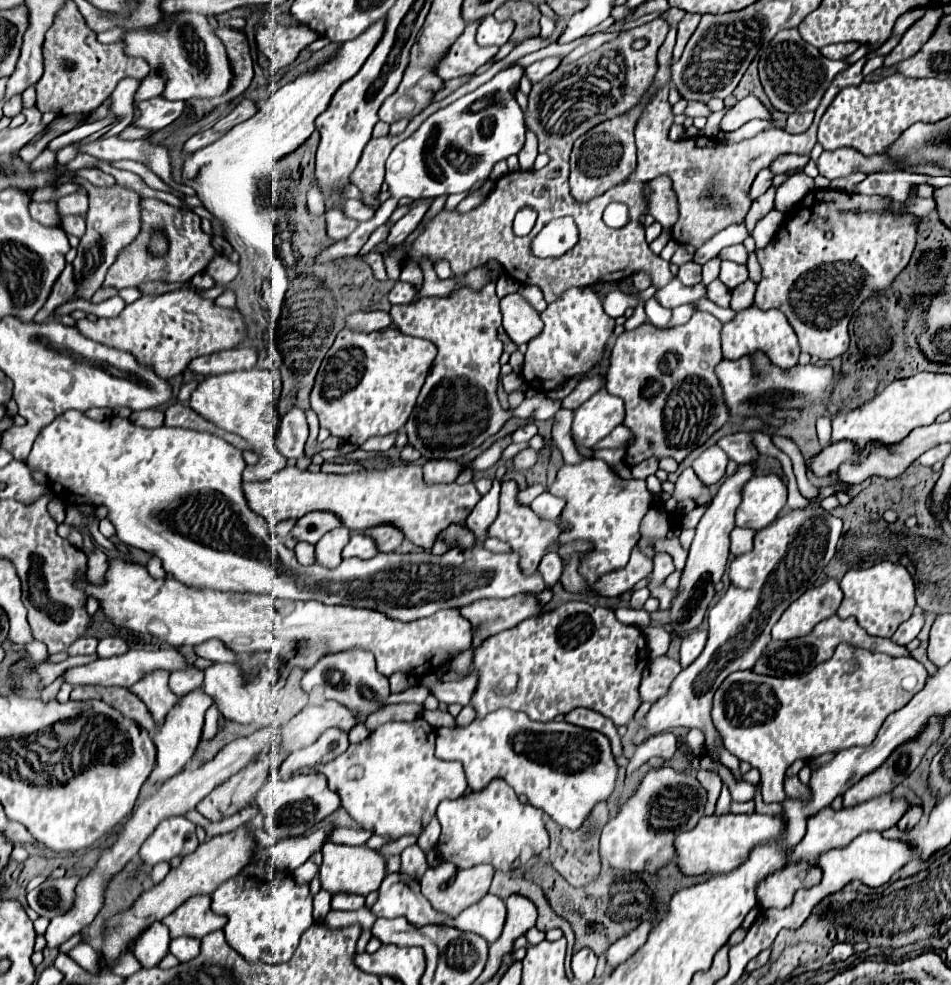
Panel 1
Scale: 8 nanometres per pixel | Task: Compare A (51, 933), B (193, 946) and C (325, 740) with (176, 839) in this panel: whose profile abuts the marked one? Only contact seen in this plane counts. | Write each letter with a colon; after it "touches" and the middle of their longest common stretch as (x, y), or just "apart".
A: touches (155, 829)
B: apart
C: apart

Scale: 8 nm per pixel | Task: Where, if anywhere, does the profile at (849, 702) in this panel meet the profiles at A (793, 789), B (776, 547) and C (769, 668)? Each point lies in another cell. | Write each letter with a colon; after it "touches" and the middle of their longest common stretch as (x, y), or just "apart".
A: touches (782, 787)
B: touches (713, 697)
C: touches (829, 658)

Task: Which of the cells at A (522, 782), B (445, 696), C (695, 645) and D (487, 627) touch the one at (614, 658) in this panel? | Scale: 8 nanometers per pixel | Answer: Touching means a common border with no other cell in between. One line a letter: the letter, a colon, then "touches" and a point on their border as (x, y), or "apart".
A: touches (518, 711)
B: touches (477, 683)
C: apart
D: touches (508, 628)

